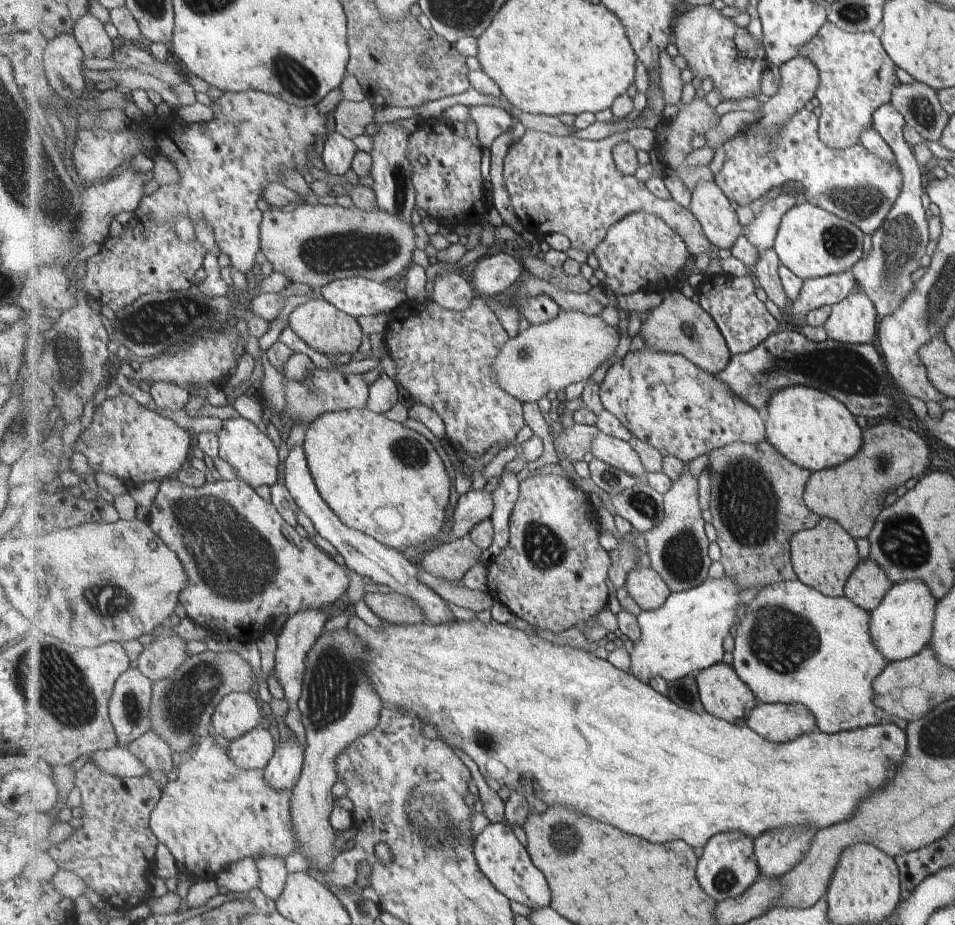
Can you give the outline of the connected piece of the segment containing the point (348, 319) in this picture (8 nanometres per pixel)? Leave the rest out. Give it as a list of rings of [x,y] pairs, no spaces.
[[[326,298],[309,300],[309,302],[297,306],[290,315],[290,326],[310,348],[324,355],[350,354],[353,356],[360,352],[364,338],[367,337],[359,318],[340,310],[338,306]]]

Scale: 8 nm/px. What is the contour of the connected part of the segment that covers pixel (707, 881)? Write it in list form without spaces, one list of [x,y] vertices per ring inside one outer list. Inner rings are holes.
[[[722,832],[704,847],[698,867],[698,878],[704,890],[720,903],[738,898],[761,878],[761,867],[756,854],[755,839],[744,832]]]

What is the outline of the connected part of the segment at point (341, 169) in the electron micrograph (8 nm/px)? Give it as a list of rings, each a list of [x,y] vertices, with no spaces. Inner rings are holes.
[[[336,130],[325,142],[322,159],[330,176],[342,177],[353,170],[353,164],[359,151],[354,140]]]

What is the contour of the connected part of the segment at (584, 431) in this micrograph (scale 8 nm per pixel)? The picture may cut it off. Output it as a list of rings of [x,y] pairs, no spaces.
[[[578,422],[567,429],[555,427],[555,448],[558,448],[560,456],[568,454],[569,458],[573,458],[573,462],[584,460],[586,454],[594,450],[594,440],[600,432],[602,430],[599,426],[590,426]]]

